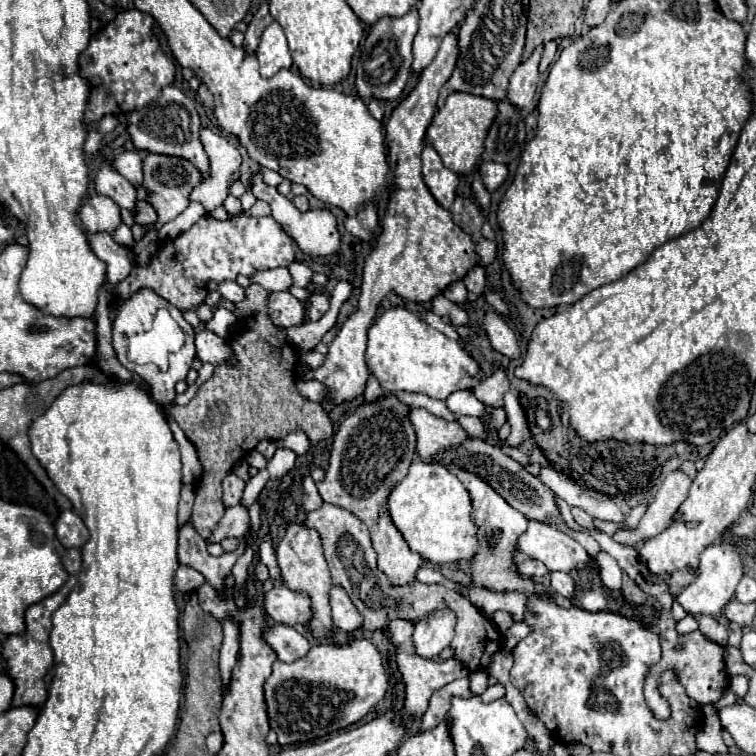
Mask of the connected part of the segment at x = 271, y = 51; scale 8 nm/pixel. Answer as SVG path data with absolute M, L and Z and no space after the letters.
M273 21L263 31L259 47L257 47L255 53L257 53L257 59L259 59L261 77L271 77L279 69L289 69L293 65L285 33L283 33L283 29L277 21Z

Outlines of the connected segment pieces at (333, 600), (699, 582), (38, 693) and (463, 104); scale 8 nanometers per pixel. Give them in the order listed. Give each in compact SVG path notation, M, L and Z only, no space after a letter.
M333 586L329 593L330 605L333 607L333 625L343 631L355 631L363 625L363 615L357 611L343 587Z
M719 541L715 545L709 545L701 553L697 579L677 597L677 601L691 613L699 611L705 615L721 615L725 603L731 601L741 577L743 577L743 555L741 555L739 547L733 541Z
M69 575L67 583L53 593L51 597L45 597L43 601L31 605L25 611L25 625L27 631L25 635L17 637L17 635L9 635L7 641L1 647L1 655L7 661L7 675L13 679L15 685L15 695L13 695L13 707L23 707L23 705L41 705L47 699L47 691L45 691L45 683L43 677L47 673L47 669L53 665L53 651L49 647L49 633L51 633L51 615L61 607L61 603L67 599L67 595L71 593L71 589L75 587L77 577Z
M451 93L445 105L435 113L431 125L427 127L425 143L439 153L447 169L451 169L457 175L467 175L477 167L481 159L483 141L489 131L489 123L493 123L493 115L497 115L495 101L481 99L475 95L465 95L465 93Z

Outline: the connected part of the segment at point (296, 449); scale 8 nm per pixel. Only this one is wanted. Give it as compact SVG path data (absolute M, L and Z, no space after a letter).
M293 431L285 439L277 441L277 445L285 447L285 449L291 449L295 455L305 455L309 451L309 447L311 447L311 441L303 431Z

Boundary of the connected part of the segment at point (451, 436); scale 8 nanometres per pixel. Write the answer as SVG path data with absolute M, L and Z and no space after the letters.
M411 409L409 421L417 433L417 453L425 461L435 461L433 455L469 439L469 435L465 435L457 423L437 419L435 415L429 415L429 411Z

